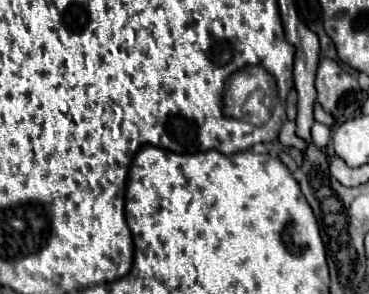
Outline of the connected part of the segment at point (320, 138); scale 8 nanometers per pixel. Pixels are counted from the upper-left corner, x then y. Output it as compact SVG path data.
M314 123L314 127L312 127L314 145L318 145L320 149L326 149L328 139L330 139L330 127L324 125L324 123Z

